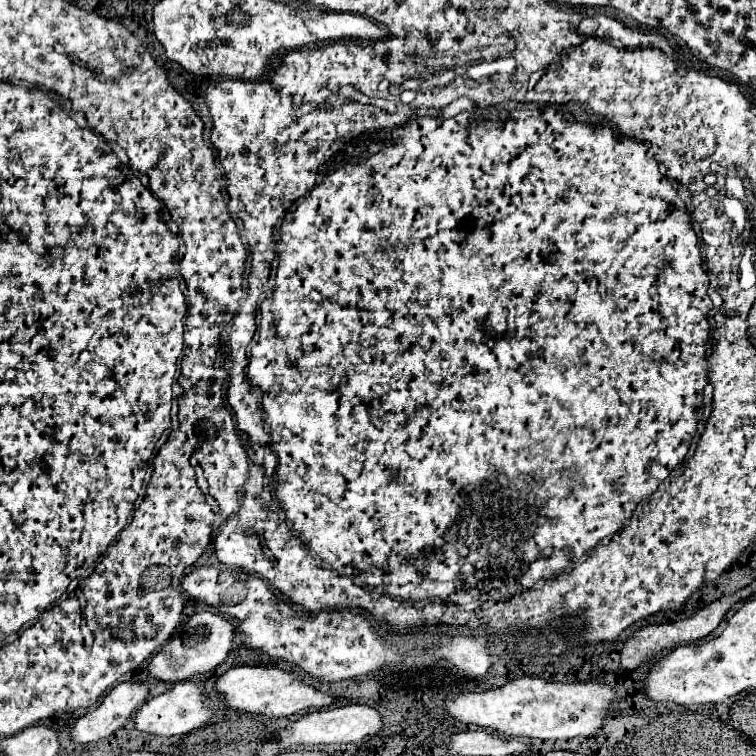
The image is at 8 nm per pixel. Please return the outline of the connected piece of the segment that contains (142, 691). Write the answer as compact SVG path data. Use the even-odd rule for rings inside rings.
M117 684L95 710L89 710L75 722L75 726L71 728L71 740L75 744L91 744L111 736L141 708L145 698L147 684Z

